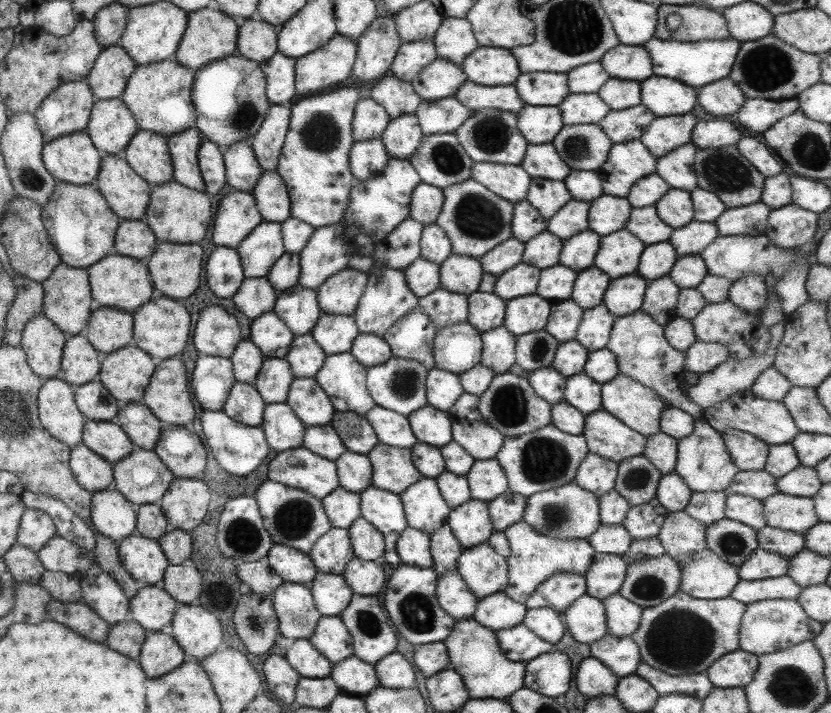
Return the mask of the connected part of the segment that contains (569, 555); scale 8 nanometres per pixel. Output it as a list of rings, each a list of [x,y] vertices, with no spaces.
[[[521,520],[508,526],[503,534],[509,544],[510,554],[506,557],[508,583],[503,590],[511,600],[525,604],[535,587],[555,573],[572,572],[584,575],[591,565],[594,554],[587,539],[554,539],[537,533],[525,521]]]

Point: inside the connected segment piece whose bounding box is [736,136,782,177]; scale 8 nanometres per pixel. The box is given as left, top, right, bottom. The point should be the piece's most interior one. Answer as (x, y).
(758, 154)

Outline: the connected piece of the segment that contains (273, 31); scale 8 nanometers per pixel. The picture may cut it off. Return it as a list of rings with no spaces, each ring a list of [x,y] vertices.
[[[256,16],[245,20],[238,27],[235,53],[261,64],[277,52],[277,29]]]

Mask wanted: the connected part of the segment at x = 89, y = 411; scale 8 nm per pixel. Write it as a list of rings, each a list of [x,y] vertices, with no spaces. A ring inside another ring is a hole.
[[[96,379],[73,389],[74,403],[85,420],[110,421],[120,403]]]

